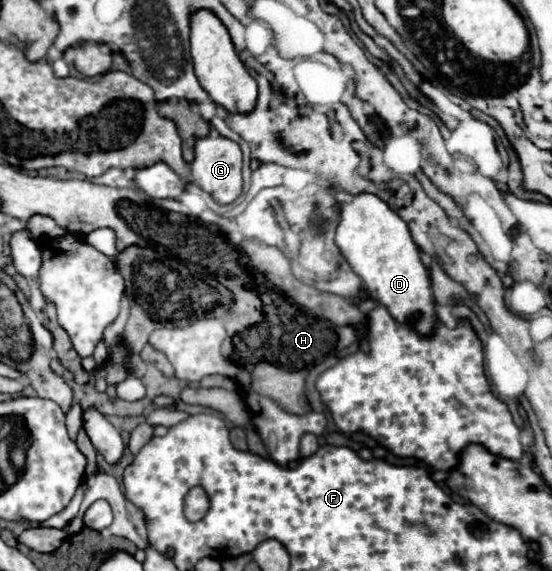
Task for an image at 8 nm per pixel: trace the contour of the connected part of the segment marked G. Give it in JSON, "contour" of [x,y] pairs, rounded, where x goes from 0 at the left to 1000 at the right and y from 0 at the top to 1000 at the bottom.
{"contour":[[[393,233],[364,240],[353,250],[353,278],[346,285],[346,310],[350,310],[350,320],[361,324],[368,335],[375,335],[393,356],[400,356],[400,359],[422,356],[440,335],[433,254],[411,240],[393,236]]]}

